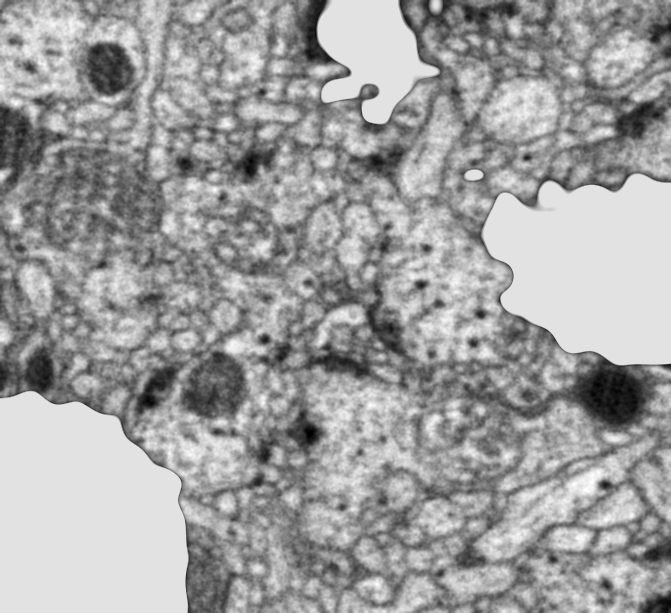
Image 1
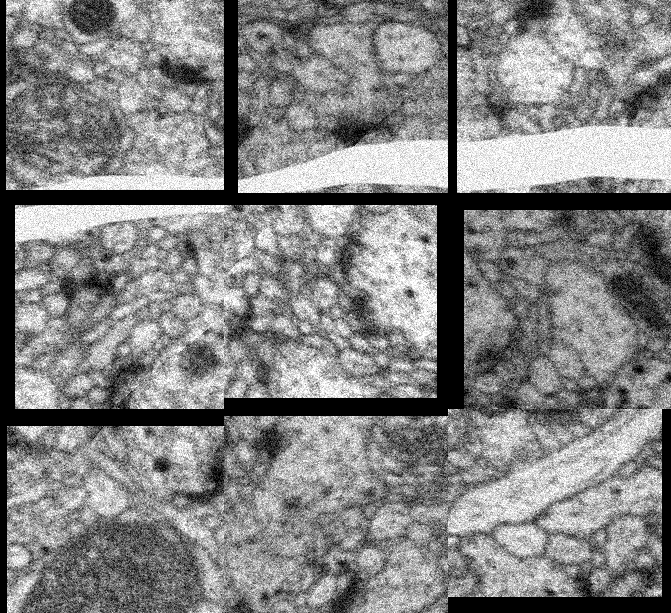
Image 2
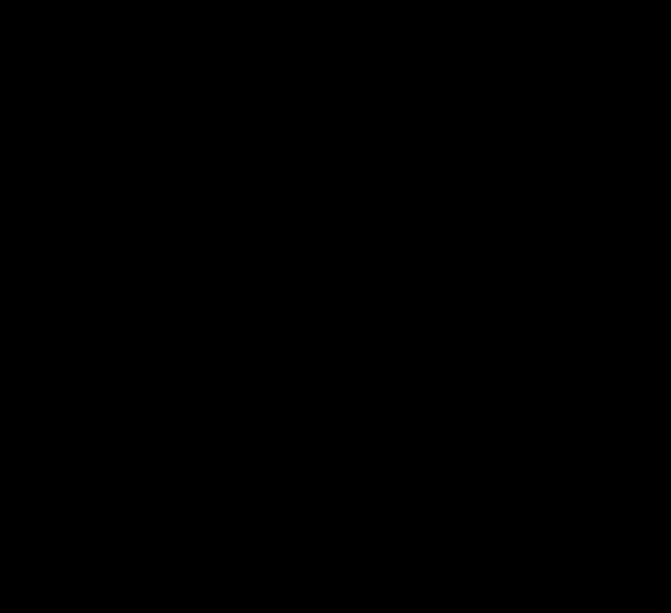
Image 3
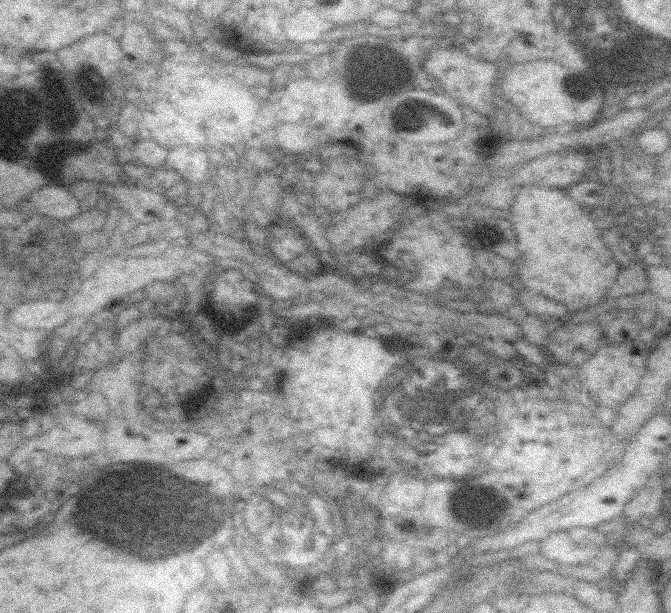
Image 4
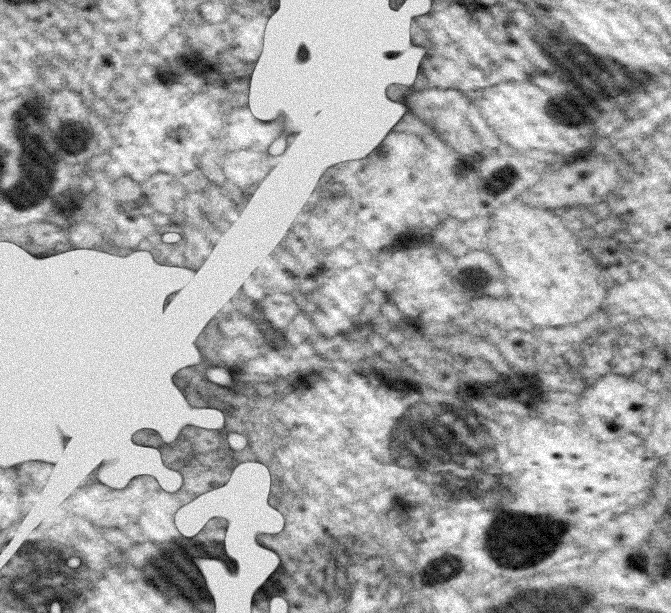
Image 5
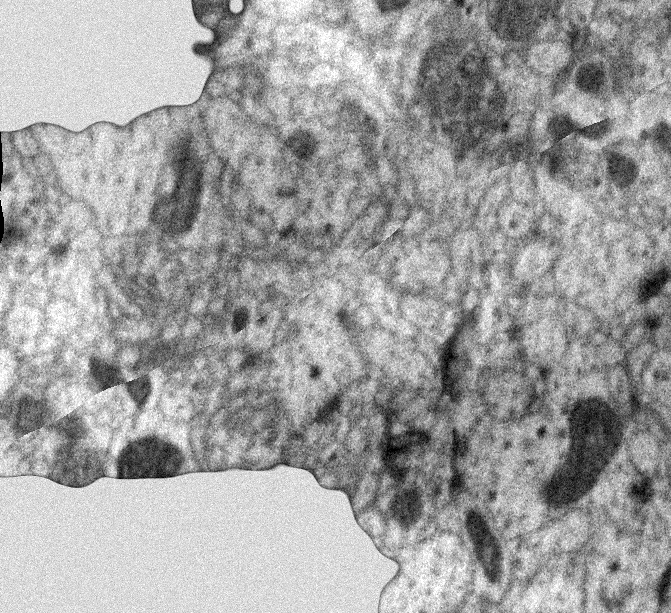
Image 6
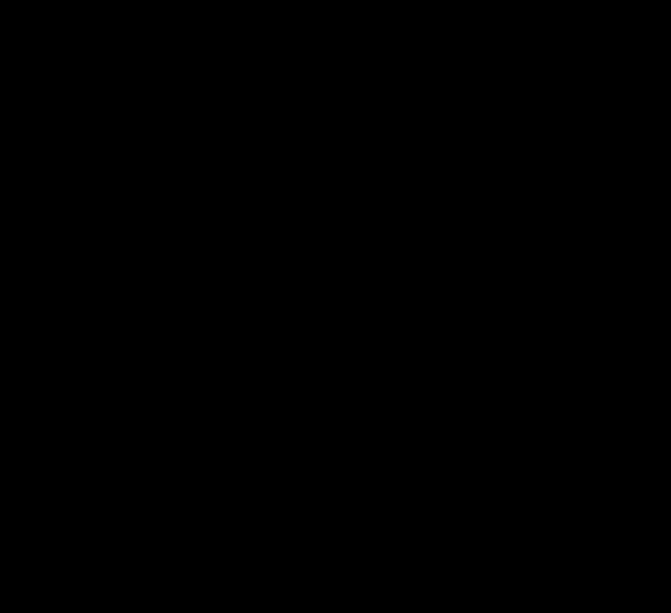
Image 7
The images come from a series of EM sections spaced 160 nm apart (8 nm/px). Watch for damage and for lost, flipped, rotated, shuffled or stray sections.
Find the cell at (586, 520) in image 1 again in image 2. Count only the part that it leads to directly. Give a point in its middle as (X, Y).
(579, 518)

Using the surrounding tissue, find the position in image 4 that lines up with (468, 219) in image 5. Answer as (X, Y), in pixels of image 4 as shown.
(484, 189)

